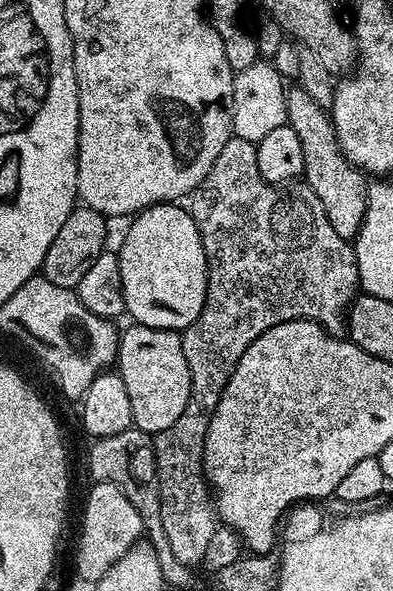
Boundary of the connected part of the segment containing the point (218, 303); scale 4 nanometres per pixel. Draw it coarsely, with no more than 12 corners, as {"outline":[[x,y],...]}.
{"outline":[[231,135],[189,211],[205,306],[181,418],[154,437],[173,556],[217,527],[203,447],[265,330],[346,337],[354,247],[306,182]]}

